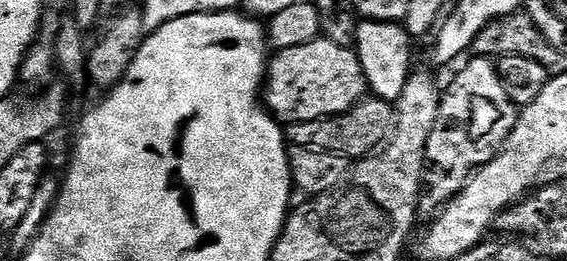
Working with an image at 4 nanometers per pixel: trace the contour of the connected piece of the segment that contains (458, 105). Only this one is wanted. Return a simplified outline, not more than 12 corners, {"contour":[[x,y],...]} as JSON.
{"contour":[[488,57],[444,86],[422,218],[501,152],[518,106]]}

